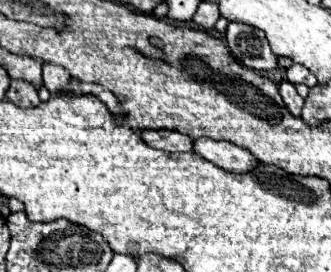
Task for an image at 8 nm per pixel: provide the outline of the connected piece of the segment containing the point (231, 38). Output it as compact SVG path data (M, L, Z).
M230 22L226 30L226 40L230 52L238 58L240 64L258 72L276 68L278 56L270 50L262 30L240 22Z

